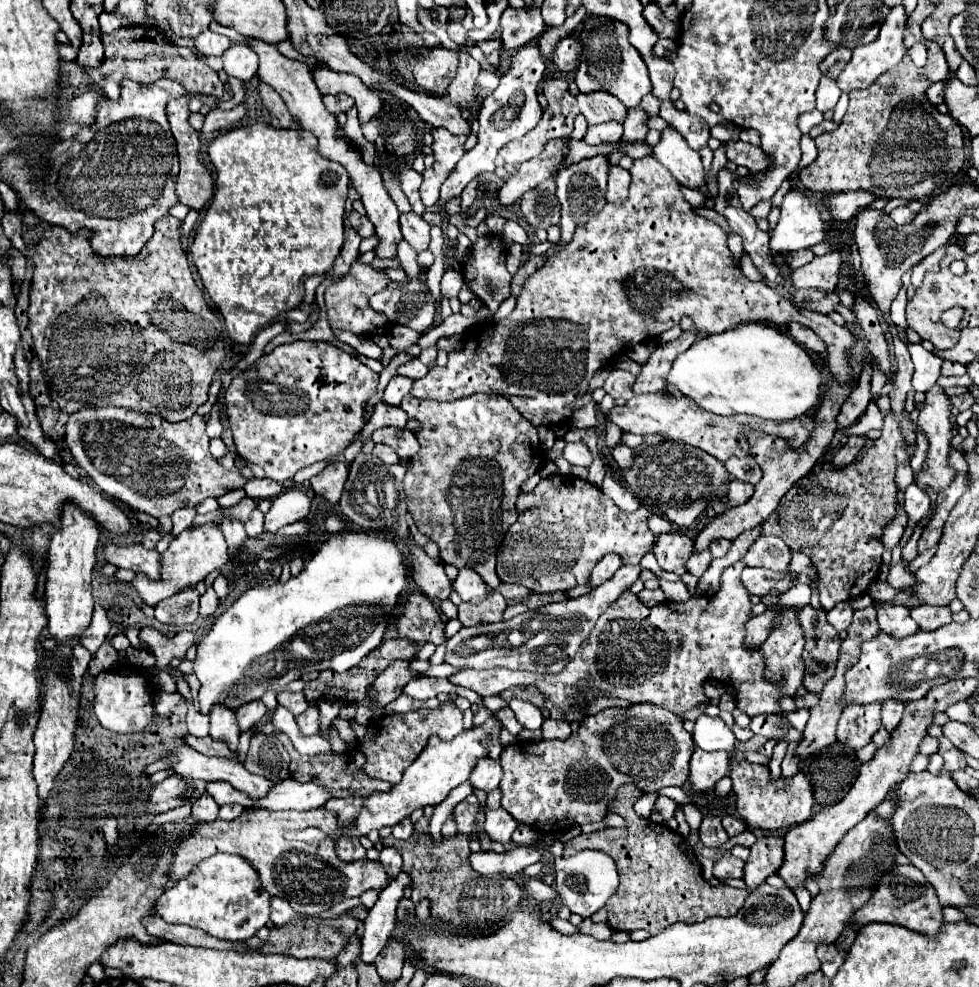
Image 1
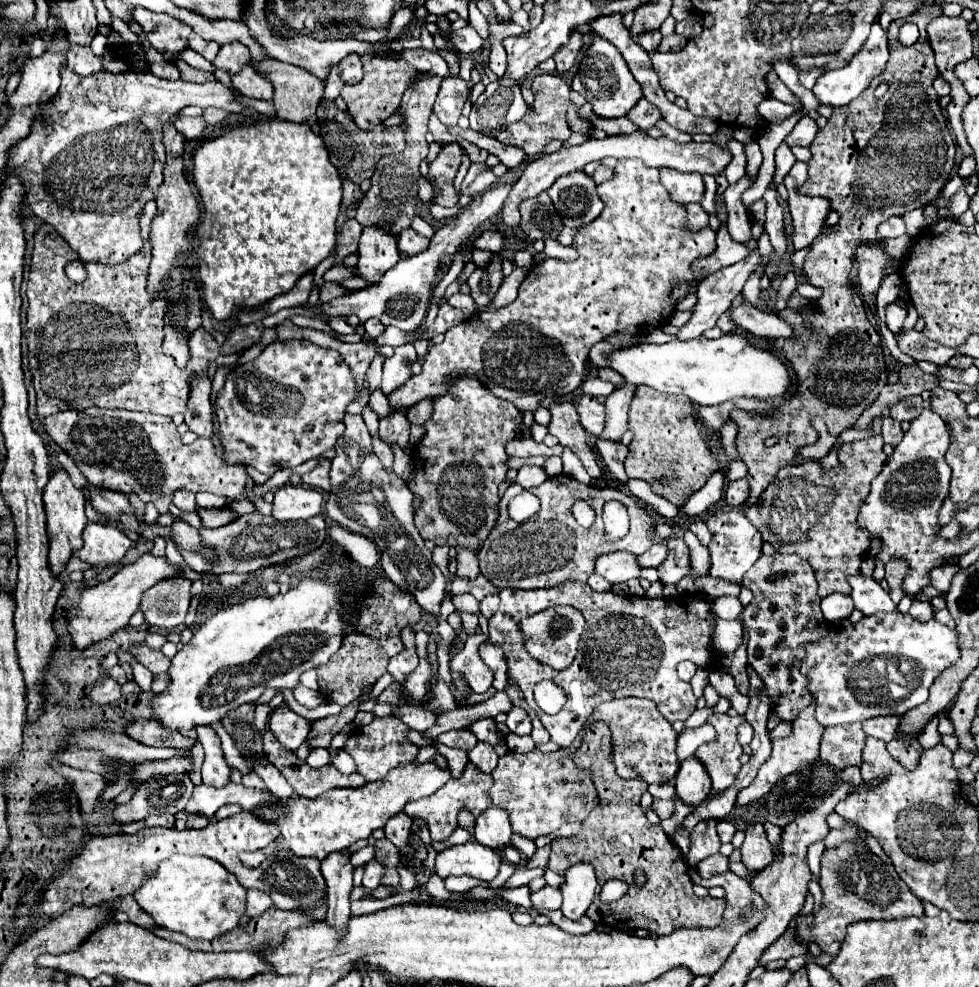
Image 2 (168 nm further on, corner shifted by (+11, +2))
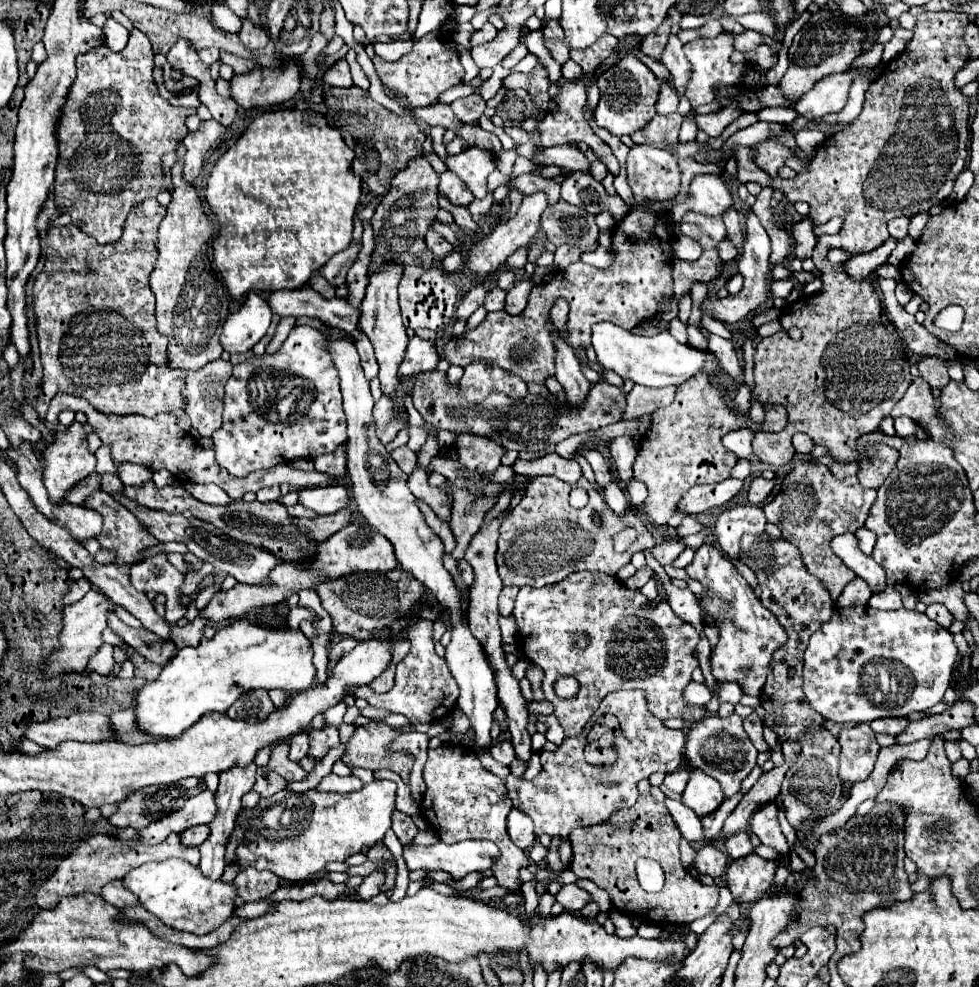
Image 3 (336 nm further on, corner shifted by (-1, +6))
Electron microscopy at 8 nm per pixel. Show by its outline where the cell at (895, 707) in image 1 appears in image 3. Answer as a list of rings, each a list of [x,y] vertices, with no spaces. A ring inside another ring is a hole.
[[[885,717],[871,723],[875,733],[887,733],[887,735],[899,735],[909,725],[909,719],[905,717]]]

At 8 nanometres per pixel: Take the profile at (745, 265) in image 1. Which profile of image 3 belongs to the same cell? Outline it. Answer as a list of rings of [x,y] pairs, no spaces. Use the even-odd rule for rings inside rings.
[[[785,279],[785,281],[773,281],[771,283],[771,295],[773,297],[787,297],[793,289],[793,281]]]

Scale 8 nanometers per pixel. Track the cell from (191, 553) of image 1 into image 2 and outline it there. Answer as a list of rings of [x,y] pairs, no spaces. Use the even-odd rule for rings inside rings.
[[[147,553],[147,555],[141,555],[135,563],[125,565],[107,583],[99,583],[93,589],[85,589],[81,593],[81,601],[75,607],[71,607],[69,611],[65,611],[67,629],[73,637],[75,649],[83,651],[83,649],[91,647],[93,643],[97,643],[101,639],[107,639],[111,633],[127,627],[129,617],[139,609],[139,601],[141,601],[143,591],[153,587],[157,581],[169,579],[169,577],[177,577],[177,567],[169,565],[165,557],[153,559],[153,555]]]

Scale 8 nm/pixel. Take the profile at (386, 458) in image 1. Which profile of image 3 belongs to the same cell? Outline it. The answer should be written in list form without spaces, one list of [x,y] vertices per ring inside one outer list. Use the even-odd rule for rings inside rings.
[[[397,447],[393,453],[393,459],[397,461],[397,465],[403,469],[403,473],[411,473],[413,471],[413,467],[415,467],[415,463],[417,463],[417,455],[409,449],[409,447]]]

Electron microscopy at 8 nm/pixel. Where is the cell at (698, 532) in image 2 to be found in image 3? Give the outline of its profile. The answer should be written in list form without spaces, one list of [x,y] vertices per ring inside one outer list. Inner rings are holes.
[[[687,516],[683,519],[681,525],[676,528],[677,534],[680,538],[686,537],[687,535],[694,534],[695,532],[699,532],[704,528],[699,522],[695,521],[694,517]]]

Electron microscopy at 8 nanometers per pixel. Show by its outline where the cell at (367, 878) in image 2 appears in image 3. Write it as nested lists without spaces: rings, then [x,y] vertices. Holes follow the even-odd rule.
[[[373,871],[371,875],[365,877],[363,885],[357,887],[357,893],[361,899],[369,899],[369,897],[375,897],[377,893],[381,893],[381,887],[385,883],[385,873],[383,871]]]

